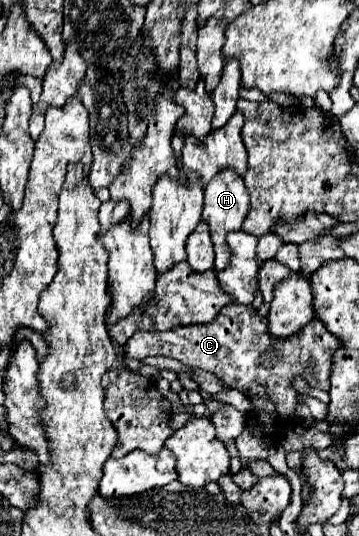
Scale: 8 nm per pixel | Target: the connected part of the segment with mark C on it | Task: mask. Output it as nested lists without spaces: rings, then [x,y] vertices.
[[[231,303],[231,305],[225,305],[211,323],[185,325],[185,327],[175,327],[171,331],[137,331],[129,339],[129,343],[125,343],[123,349],[125,349],[125,357],[143,359],[147,355],[163,355],[163,357],[171,357],[171,359],[181,361],[189,369],[209,371],[223,385],[239,389],[251,401],[251,419],[245,427],[245,431],[235,439],[237,451],[241,457],[241,470],[239,473],[231,475],[231,479],[237,487],[241,487],[243,491],[249,491],[259,481],[259,477],[249,471],[249,465],[253,461],[267,461],[267,455],[265,455],[267,445],[279,433],[279,429],[295,417],[295,409],[301,403],[299,393],[293,389],[293,379],[297,375],[301,375],[311,387],[319,387],[323,391],[329,391],[329,387],[331,387],[329,373],[331,373],[331,365],[333,365],[333,353],[339,347],[341,347],[341,341],[333,333],[329,333],[319,319],[313,319],[309,325],[305,325],[305,329],[301,329],[301,333],[295,333],[293,337],[281,339],[281,337],[273,337],[269,333],[267,317],[261,317],[251,305]]]

